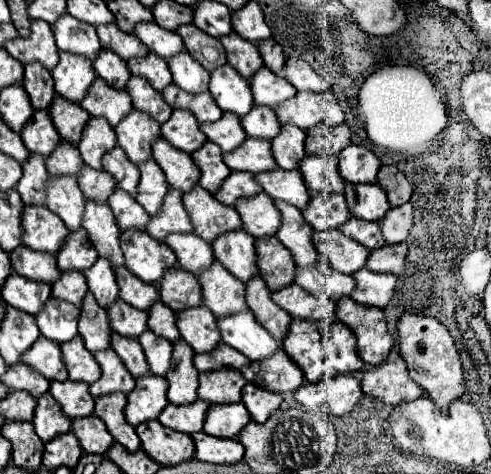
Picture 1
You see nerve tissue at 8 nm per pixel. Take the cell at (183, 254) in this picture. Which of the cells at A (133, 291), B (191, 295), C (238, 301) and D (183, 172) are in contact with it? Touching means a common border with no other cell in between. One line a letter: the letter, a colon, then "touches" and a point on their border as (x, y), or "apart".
A: apart
B: touches (187, 271)
C: touches (207, 267)
D: apart

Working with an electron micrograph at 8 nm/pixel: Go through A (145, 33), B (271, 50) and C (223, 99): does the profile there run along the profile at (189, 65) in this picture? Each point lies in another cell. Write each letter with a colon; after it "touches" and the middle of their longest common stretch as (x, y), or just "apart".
A: touches (175, 55)
B: apart
C: touches (209, 80)

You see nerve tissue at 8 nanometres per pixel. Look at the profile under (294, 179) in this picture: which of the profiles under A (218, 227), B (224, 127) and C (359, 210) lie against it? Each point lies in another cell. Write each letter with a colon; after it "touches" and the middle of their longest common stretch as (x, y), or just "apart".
A: apart
B: apart
C: apart

